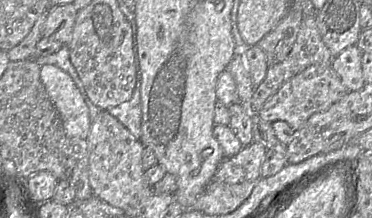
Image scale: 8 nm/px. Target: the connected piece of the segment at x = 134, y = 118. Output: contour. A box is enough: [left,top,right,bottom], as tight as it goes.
[107,56,142,140]

